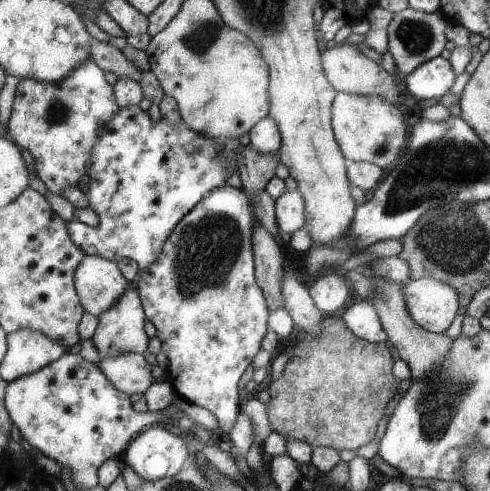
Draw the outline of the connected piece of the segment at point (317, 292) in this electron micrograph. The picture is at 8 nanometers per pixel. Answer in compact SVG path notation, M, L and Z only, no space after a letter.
M337 273L320 276L312 286L308 286L316 308L326 315L333 315L348 302L349 281Z

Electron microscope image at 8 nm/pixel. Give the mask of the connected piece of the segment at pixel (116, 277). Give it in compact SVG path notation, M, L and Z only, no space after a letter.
M86 255L76 275L76 284L87 312L101 318L128 292L131 281L119 261Z

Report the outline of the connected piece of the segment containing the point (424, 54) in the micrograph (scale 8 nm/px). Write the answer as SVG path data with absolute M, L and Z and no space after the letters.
M412 6L394 13L388 29L388 50L395 62L396 73L393 74L397 82L405 80L410 72L414 72L420 64L424 64L432 58L439 57L447 42L446 28L452 21L440 10L436 12L418 12Z

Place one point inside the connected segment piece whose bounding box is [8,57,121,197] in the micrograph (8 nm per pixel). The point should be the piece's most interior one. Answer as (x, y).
(60, 123)

